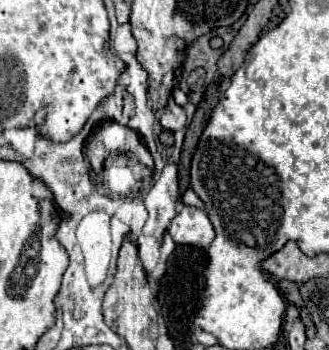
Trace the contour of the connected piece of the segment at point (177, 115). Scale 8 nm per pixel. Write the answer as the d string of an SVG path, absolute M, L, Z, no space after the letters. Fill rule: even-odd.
M172 98L168 100L168 106L160 118L160 124L170 130L170 132L176 132L176 130L182 130L184 124L186 124L186 114L182 110L182 106L178 106Z

